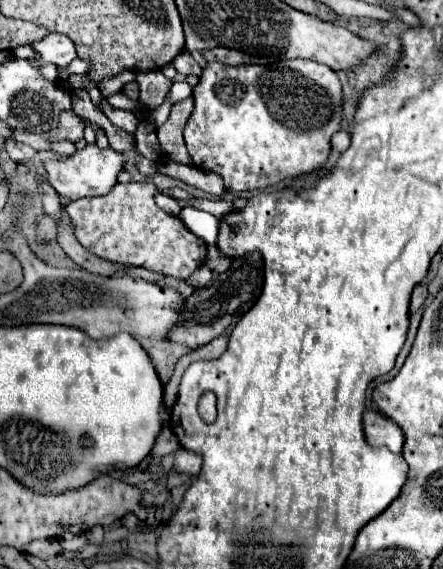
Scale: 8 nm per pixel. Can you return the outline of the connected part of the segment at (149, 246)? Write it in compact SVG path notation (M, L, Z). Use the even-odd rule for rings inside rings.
M152 180L128 184L118 182L106 196L80 198L64 208L72 218L78 242L98 258L118 264L142 266L164 276L186 280L198 266L204 264L206 244L194 236L176 216L170 216L156 206L156 192L158 188Z

